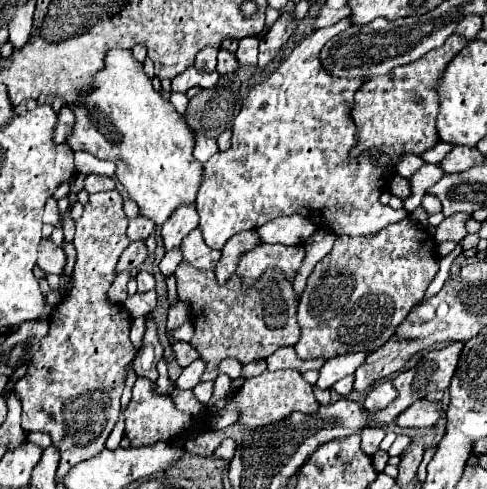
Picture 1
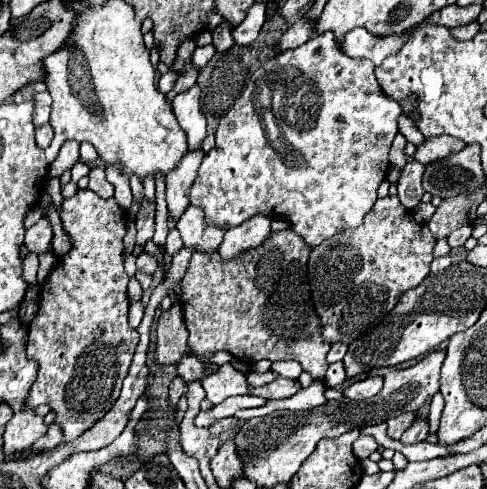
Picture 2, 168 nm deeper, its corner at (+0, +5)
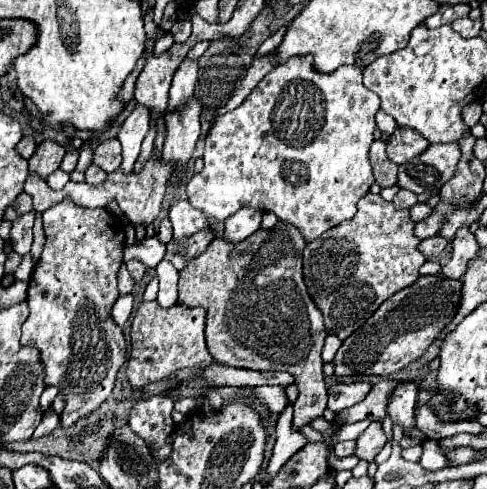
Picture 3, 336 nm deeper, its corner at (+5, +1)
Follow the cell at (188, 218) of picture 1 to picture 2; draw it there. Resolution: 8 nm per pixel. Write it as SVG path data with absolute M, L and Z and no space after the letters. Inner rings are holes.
M203 149L187 151L185 157L165 177L167 207L169 207L169 213L175 221L183 215L183 209L189 205L187 193L191 191L191 181L197 177L197 169L201 165L203 155L205 155Z

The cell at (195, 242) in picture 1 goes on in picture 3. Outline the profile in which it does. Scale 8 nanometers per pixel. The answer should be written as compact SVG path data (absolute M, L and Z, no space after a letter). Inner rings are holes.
M178 201L172 209L170 209L170 221L172 221L172 229L174 229L174 239L182 241L202 229L210 229L208 217L194 209L188 201Z

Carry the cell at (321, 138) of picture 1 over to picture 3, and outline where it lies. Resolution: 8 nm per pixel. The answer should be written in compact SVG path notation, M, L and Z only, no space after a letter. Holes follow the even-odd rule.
M290 57L288 61L280 63L274 71L270 71L250 93L250 97L246 97L246 101L242 105L238 105L238 109L232 109L228 113L224 113L222 117L216 117L216 121L212 123L212 129L206 137L206 149L204 149L204 169L200 173L196 173L188 183L186 183L186 197L190 201L190 205L194 205L196 209L204 211L208 217L216 219L216 221L226 221L228 217L232 217L238 209L248 207L248 209L258 209L262 213L274 213L278 215L278 219L298 227L298 231L304 235L304 239L310 243L316 237L320 237L322 233L326 233L328 229L340 225L342 221L348 221L350 217L354 217L356 213L356 203L370 191L370 187L376 183L374 175L372 175L372 163L370 163L370 147L374 143L374 131L376 131L376 113L380 109L380 101L376 97L376 93L372 93L370 89L366 89L366 85L362 83L362 73L364 67L358 65L342 65L332 73L318 73L314 69L314 57Z

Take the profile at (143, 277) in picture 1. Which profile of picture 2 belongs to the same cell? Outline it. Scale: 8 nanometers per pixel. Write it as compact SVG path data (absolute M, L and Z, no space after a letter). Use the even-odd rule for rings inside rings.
M141 253L139 257L137 257L137 269L139 271L145 271L145 273L149 273L149 275L153 275L153 271L159 267L159 263L157 263L157 259L153 257L153 255L149 255L149 253Z

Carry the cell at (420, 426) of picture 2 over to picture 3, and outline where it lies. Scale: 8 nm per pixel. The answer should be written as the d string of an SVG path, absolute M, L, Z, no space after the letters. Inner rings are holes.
M408 381L394 389L388 403L390 419L402 427L406 437L410 437L412 431L416 429L416 395L418 395L416 383Z

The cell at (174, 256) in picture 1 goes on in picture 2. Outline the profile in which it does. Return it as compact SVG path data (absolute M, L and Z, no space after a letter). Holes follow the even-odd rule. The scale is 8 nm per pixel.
M171 227L169 237L167 237L167 245L165 245L165 249L167 249L167 253L169 253L169 255L175 255L175 253L177 253L181 247L183 247L183 243L181 243L179 231L177 231L175 227Z

